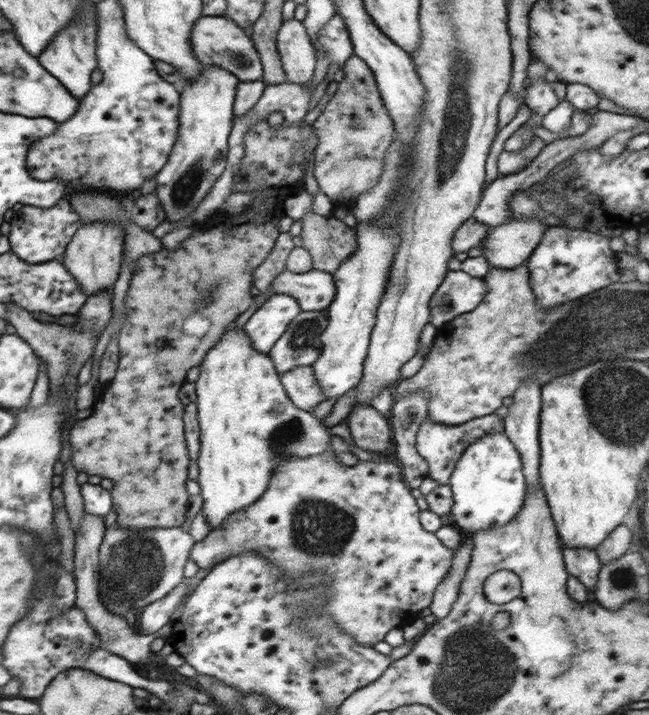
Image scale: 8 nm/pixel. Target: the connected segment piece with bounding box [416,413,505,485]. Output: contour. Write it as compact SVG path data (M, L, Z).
M496 413L468 420L468 422L458 424L458 426L438 424L438 422L430 420L430 416L427 416L426 420L422 422L422 426L418 429L416 448L422 455L422 458L428 463L429 477L432 480L436 480L440 485L448 485L452 471L454 471L460 455L464 453L464 449L474 443L474 441L484 437L484 435L488 435L488 433L499 433L502 431L505 431L504 422Z

